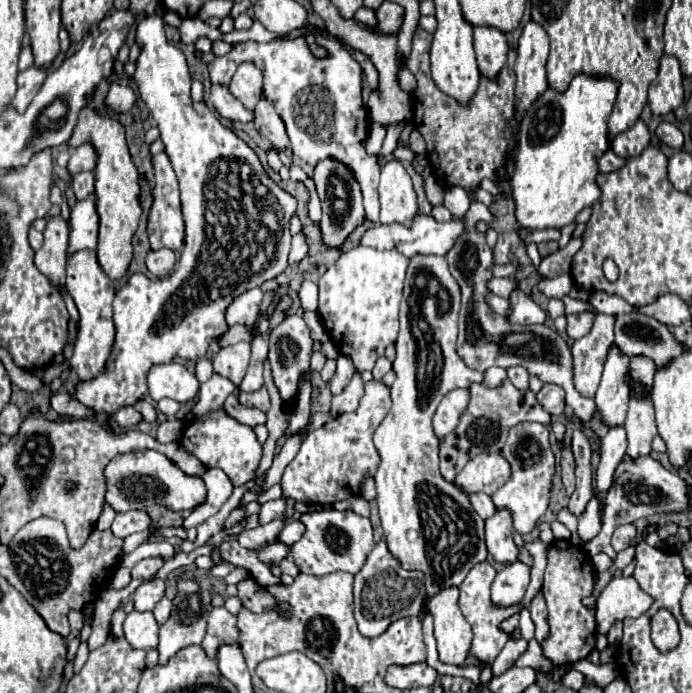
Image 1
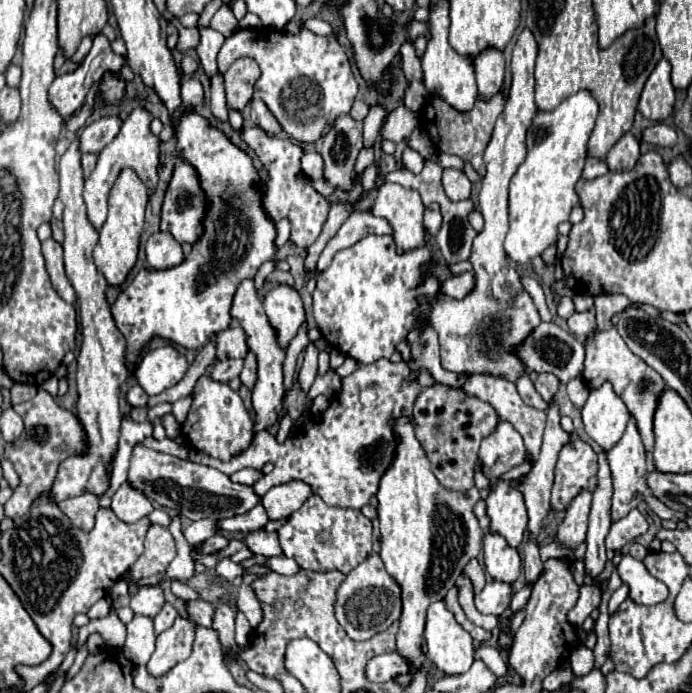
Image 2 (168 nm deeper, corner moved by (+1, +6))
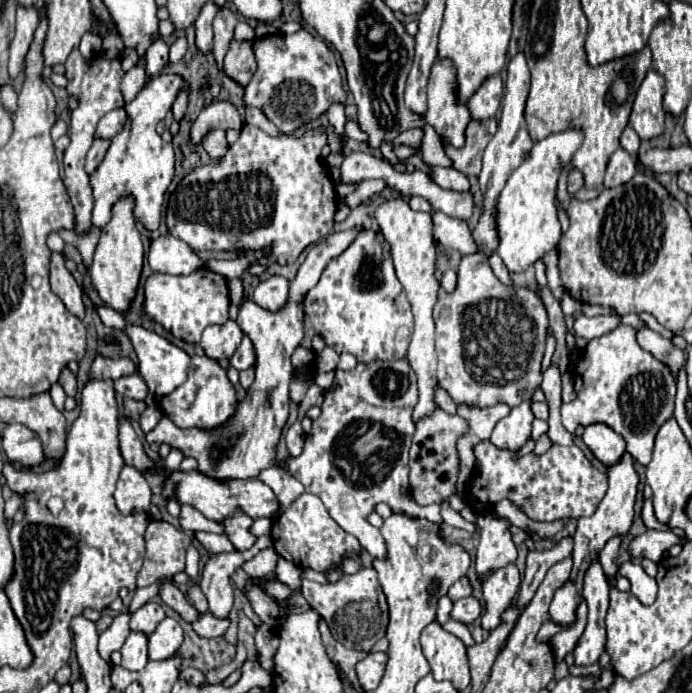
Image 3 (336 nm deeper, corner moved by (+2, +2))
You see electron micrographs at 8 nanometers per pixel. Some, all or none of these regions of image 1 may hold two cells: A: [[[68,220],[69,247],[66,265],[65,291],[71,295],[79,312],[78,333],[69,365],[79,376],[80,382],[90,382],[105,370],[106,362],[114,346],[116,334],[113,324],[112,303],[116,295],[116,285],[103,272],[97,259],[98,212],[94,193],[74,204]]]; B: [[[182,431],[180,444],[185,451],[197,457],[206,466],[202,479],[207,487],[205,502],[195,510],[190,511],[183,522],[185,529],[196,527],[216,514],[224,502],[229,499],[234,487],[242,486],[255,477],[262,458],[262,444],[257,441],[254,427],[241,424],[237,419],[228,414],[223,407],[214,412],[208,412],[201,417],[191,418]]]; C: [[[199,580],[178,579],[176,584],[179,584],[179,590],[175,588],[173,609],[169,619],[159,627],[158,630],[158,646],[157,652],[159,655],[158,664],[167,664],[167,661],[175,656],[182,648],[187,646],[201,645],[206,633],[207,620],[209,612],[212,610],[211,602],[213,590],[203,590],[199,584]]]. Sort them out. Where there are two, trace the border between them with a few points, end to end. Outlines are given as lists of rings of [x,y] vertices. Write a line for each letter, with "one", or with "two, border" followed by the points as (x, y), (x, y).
A: two, border (95, 250), (85, 249), (68, 253)
B: two, border (206, 468), (218, 467), (234, 486)
C: one

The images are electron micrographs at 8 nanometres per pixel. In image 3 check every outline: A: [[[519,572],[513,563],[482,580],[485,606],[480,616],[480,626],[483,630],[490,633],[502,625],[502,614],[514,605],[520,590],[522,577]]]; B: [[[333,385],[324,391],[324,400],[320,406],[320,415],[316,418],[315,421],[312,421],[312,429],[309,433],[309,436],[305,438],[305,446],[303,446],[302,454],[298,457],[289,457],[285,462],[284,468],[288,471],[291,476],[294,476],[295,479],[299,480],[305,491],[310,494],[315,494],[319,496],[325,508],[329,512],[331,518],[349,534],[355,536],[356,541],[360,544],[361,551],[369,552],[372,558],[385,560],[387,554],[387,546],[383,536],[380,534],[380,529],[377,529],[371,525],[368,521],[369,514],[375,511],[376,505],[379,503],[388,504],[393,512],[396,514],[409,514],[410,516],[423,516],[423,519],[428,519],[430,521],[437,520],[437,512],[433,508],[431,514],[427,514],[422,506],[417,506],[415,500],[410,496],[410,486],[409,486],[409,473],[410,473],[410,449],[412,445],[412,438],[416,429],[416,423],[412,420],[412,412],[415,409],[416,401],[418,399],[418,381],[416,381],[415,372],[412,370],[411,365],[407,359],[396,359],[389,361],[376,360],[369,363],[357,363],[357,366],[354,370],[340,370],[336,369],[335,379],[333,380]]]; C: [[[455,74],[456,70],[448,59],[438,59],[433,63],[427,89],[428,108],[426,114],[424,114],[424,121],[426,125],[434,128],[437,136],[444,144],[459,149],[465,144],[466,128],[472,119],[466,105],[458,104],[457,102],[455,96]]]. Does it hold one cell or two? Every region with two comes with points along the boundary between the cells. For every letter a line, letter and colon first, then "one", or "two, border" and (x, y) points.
A: one
B: one
C: one

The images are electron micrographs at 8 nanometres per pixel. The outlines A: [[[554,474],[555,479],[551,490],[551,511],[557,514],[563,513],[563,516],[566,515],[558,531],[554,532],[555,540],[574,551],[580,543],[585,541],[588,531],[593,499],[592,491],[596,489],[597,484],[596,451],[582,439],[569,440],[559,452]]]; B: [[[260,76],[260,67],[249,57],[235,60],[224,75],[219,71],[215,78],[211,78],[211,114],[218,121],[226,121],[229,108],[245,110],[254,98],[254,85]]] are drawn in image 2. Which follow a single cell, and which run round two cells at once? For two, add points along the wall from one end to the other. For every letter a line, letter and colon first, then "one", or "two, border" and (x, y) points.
A: two, border (591, 491), (584, 487), (567, 504), (563, 512)
B: two, border (223, 75), (224, 97), (228, 109)

